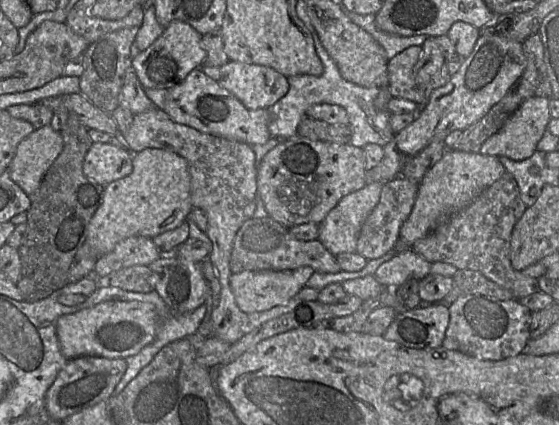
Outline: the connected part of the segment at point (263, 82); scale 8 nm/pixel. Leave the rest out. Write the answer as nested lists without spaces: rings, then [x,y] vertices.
[[[229,60],[220,67],[219,85],[250,110],[269,109],[289,91],[288,77],[273,68]]]

